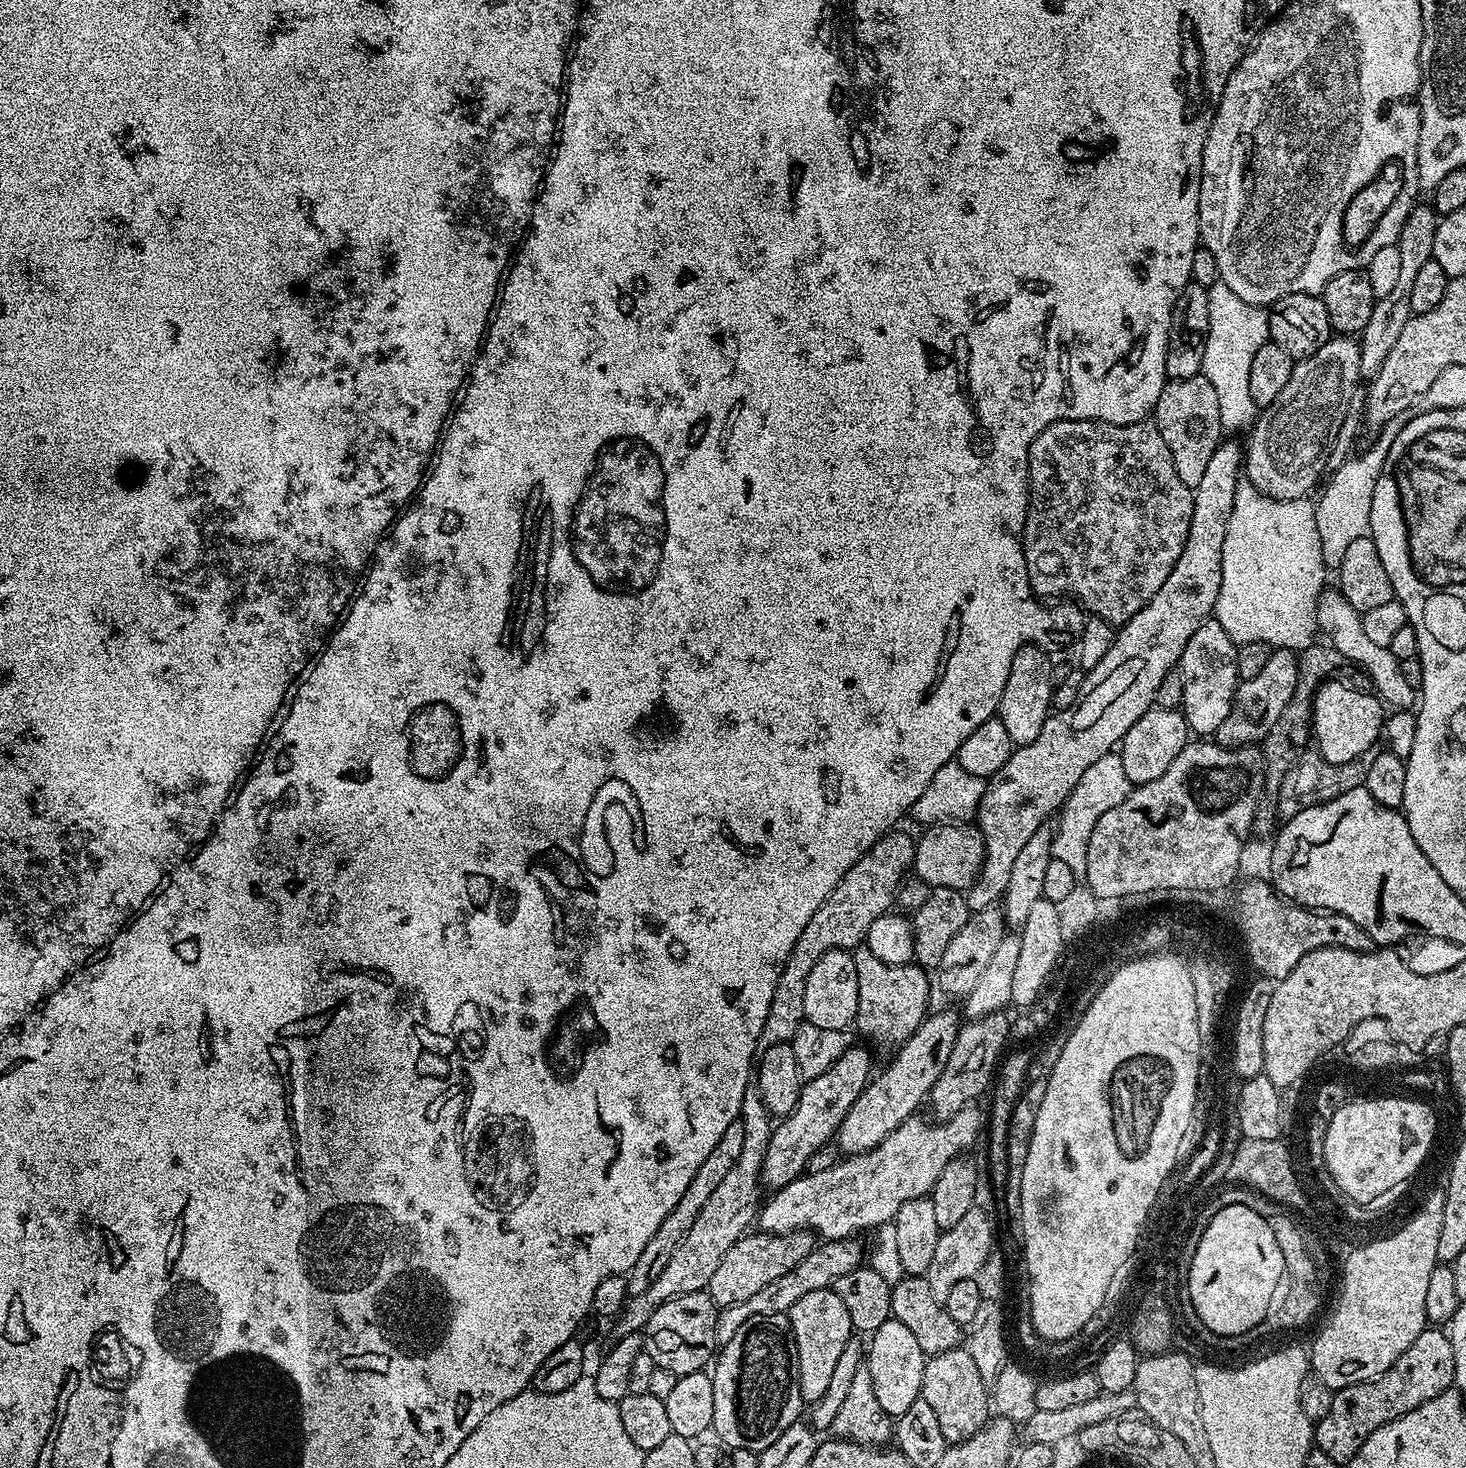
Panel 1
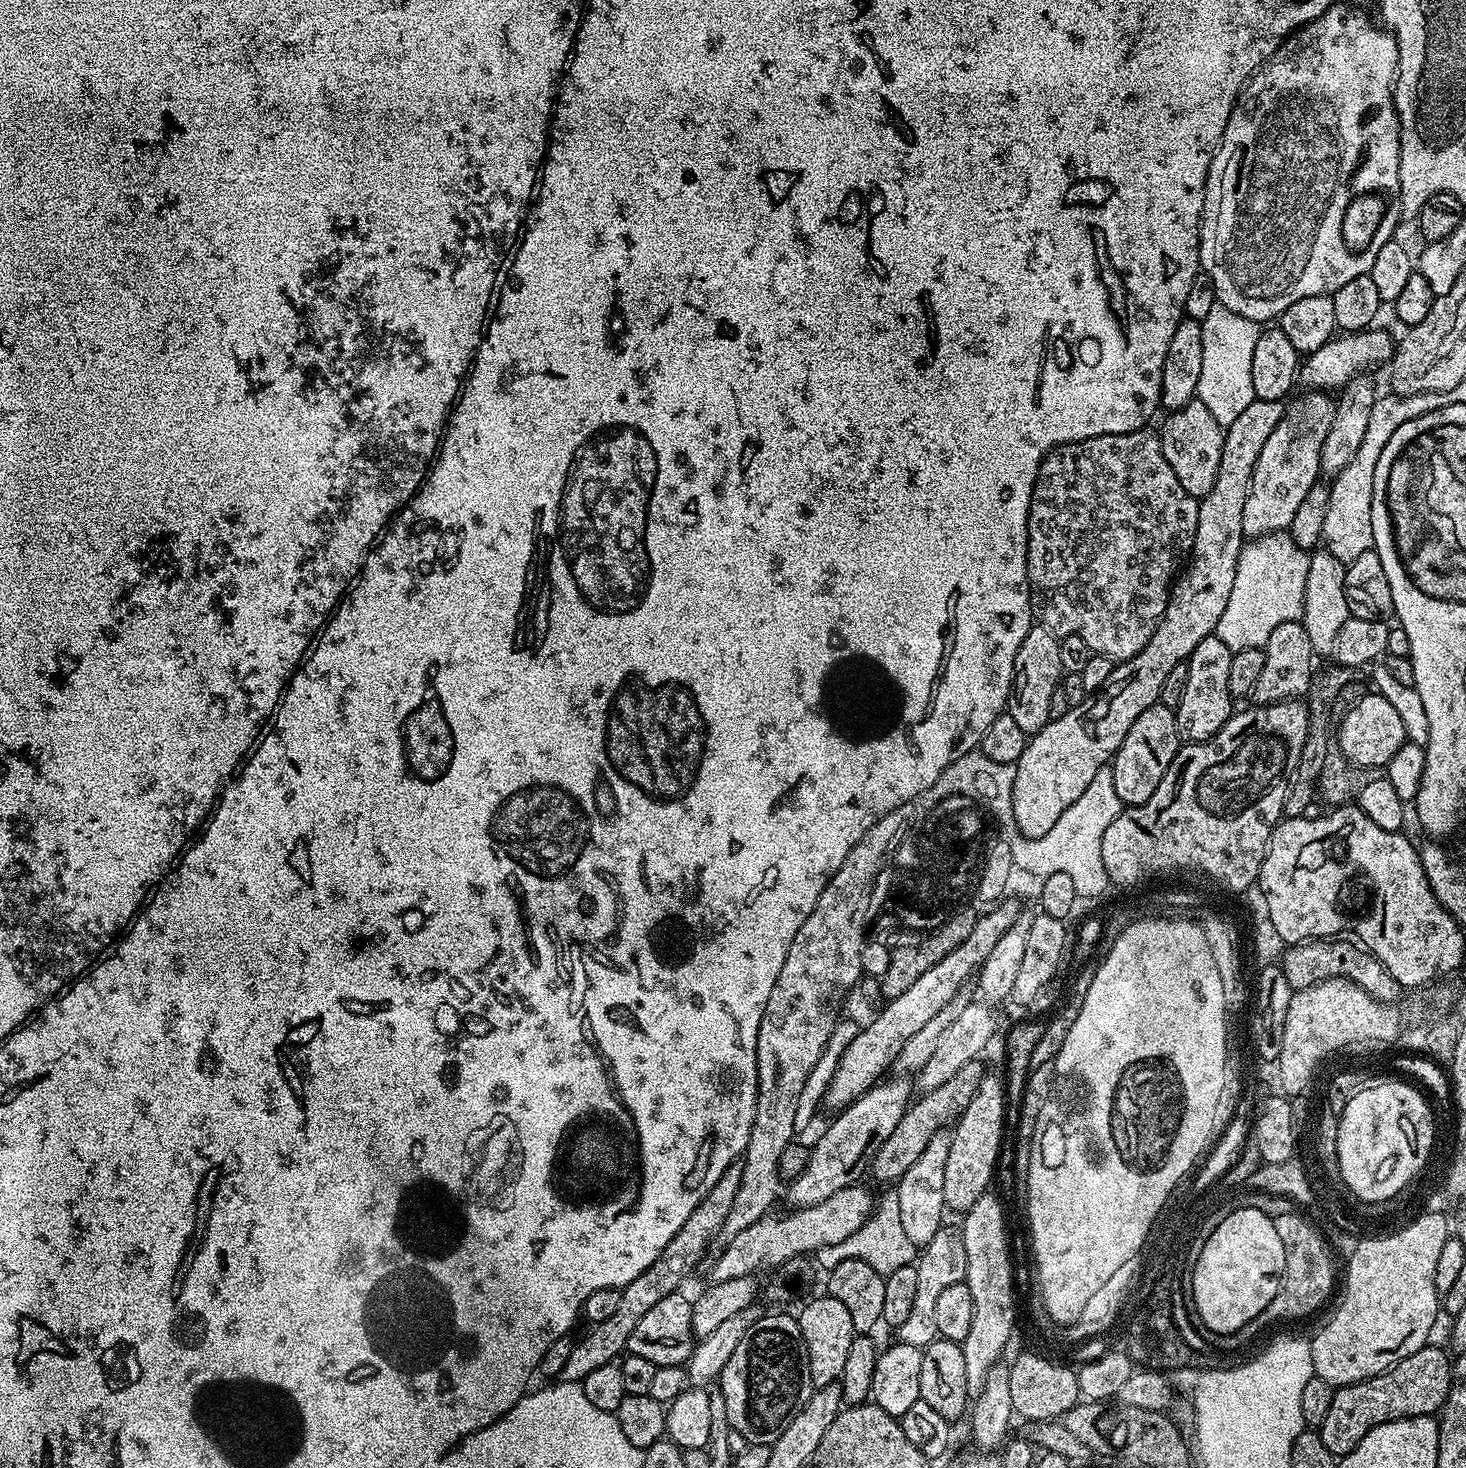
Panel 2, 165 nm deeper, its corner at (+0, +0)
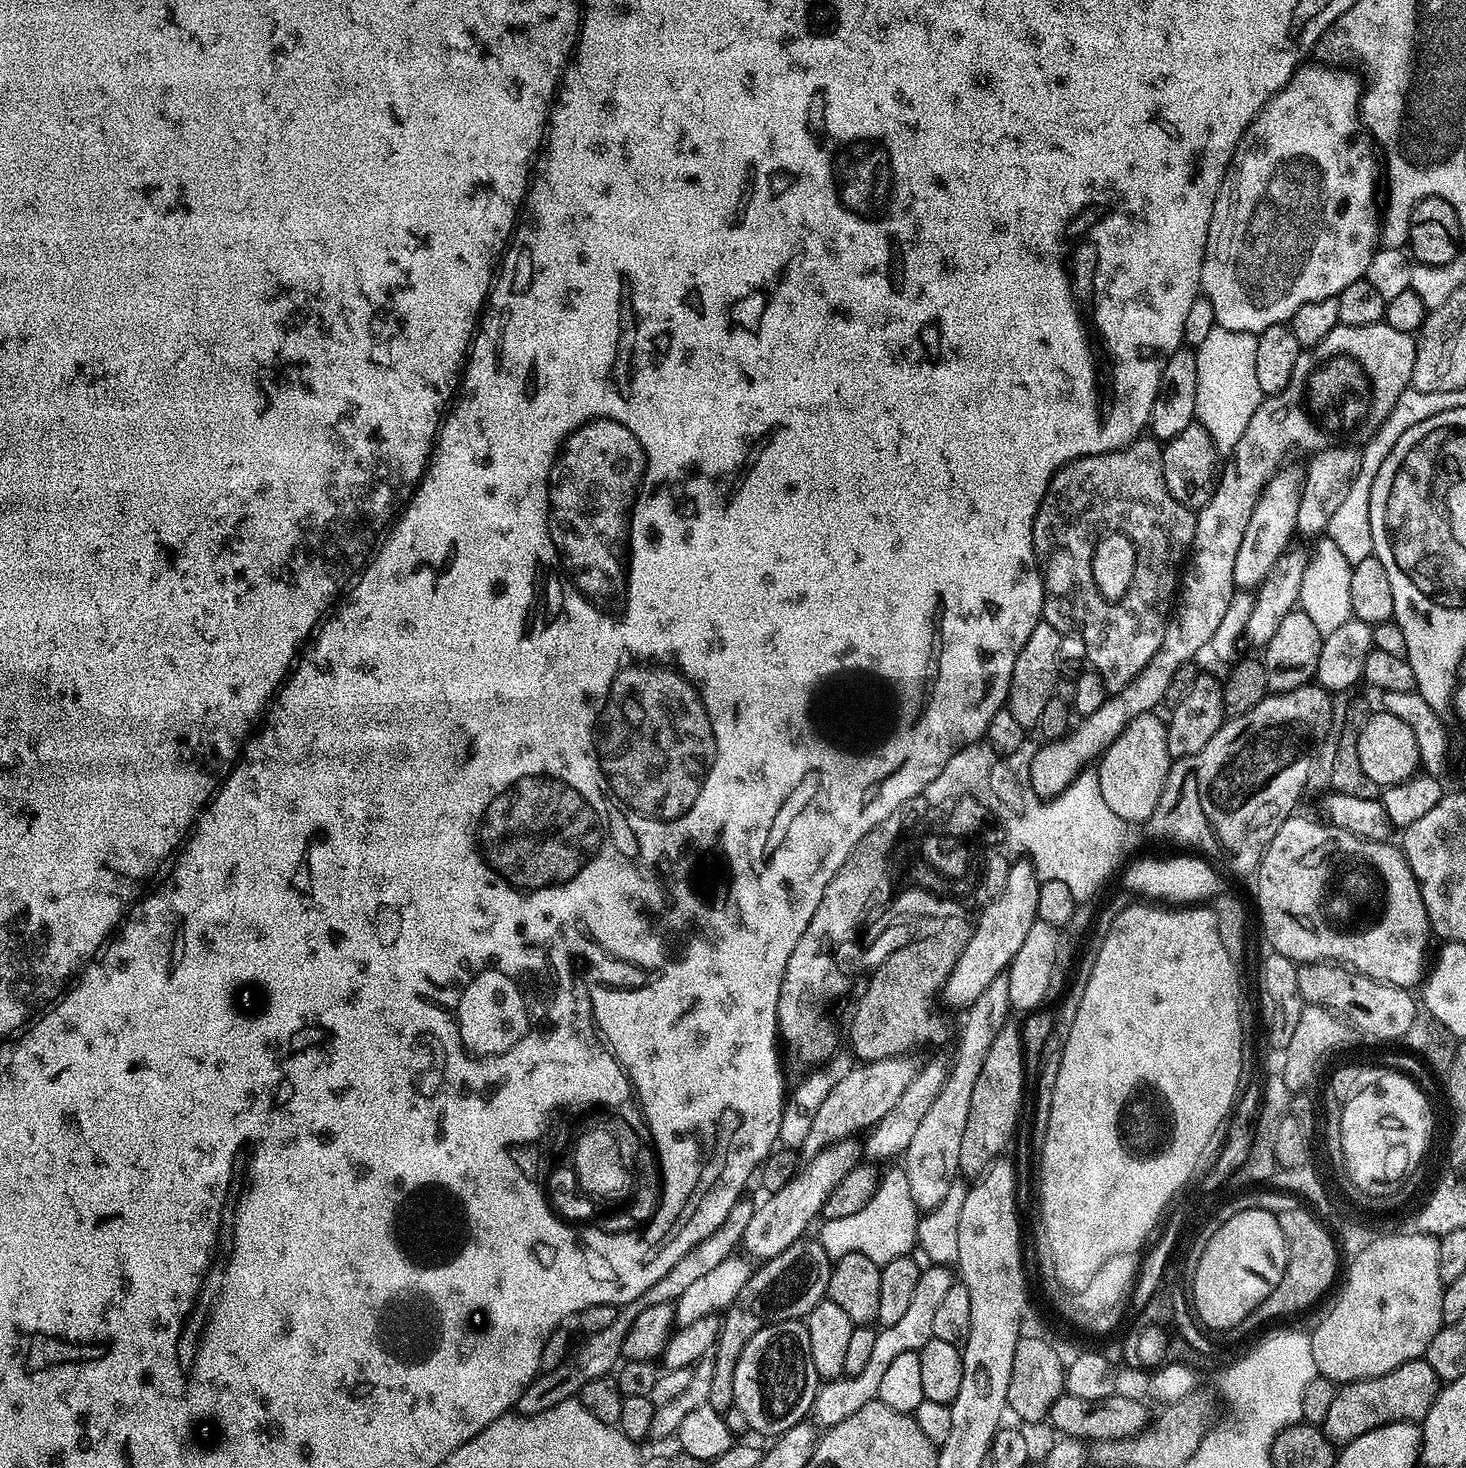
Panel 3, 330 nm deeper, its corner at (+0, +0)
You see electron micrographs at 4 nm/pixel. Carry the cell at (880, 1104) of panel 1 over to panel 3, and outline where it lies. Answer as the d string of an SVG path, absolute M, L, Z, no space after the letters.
M853 1138L843 1140L841 1144L833 1144L831 1148L811 1157L806 1168L801 1167L788 1184L782 1186L777 1193L769 1195L765 1204L753 1211L742 1241L743 1251L748 1251L756 1262L763 1262L782 1254L786 1246L801 1239L807 1233L804 1231L811 1226L812 1219L820 1216L830 1190L834 1190L834 1186L838 1186L838 1182L842 1182L842 1178L846 1178L846 1174L857 1167L861 1154L861 1141Z

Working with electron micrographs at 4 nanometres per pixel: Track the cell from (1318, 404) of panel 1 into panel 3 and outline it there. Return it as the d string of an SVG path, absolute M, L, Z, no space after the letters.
M1287 468L1272 477L1254 506L1254 514L1250 514L1250 523L1242 537L1242 546L1238 546L1238 558L1234 558L1234 582L1237 589L1258 589L1266 574L1273 569L1274 562L1278 562L1279 556L1293 543L1292 536L1297 533L1296 518L1302 476L1299 471Z

